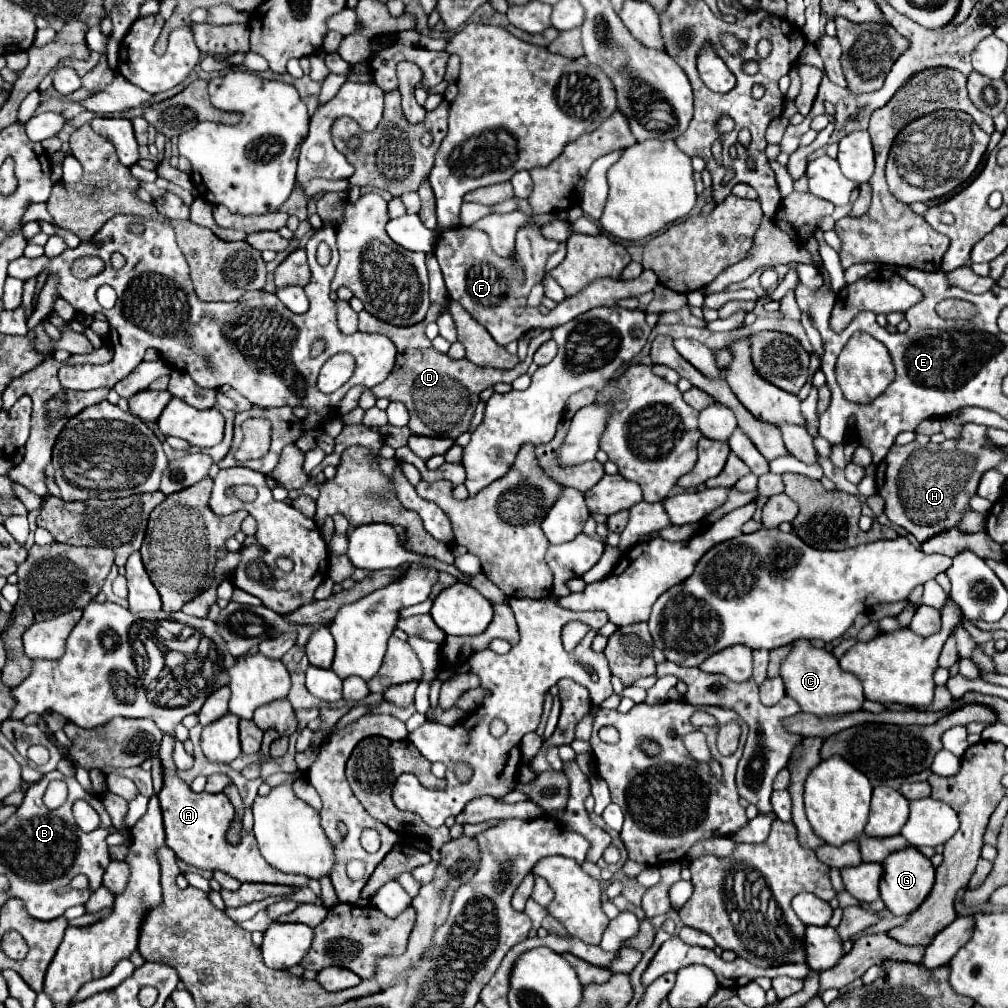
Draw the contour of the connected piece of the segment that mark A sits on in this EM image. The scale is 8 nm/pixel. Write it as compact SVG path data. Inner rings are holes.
M165 735L159 751L163 771L165 771L165 783L159 793L159 803L163 811L163 823L165 823L165 845L171 847L179 859L183 859L187 865L193 865L197 869L223 871L241 883L245 881L247 883L281 883L281 885L307 887L309 879L305 875L281 873L279 869L271 867L261 857L253 833L241 829L239 843L231 845L227 841L227 831L231 829L231 823L235 819L235 809L231 801L225 797L225 793L217 793L217 795L193 793L191 787L177 777L171 753L173 753L173 739Z

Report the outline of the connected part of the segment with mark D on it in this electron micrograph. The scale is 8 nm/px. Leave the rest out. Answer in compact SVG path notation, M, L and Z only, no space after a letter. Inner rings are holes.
M367 311L359 313L359 331L365 333L381 333L389 337L395 347L397 347L397 359L395 367L389 373L389 377L381 383L375 385L371 391L377 397L387 397L387 399L397 399L405 403L405 407L411 413L413 423L409 423L409 429L413 435L427 435L427 437L453 437L457 439L461 433L469 429L471 417L475 413L475 407L479 403L479 393L495 383L513 383L517 377L527 373L527 367L531 365L533 353L539 349L541 343L551 339L551 331L545 331L543 335L537 335L529 343L529 353L523 363L517 363L513 369L489 369L489 367L477 367L471 361L465 359L449 359L447 355L437 353L431 347L431 341L425 337L425 323L431 321L431 315L411 327L395 327L389 325Z

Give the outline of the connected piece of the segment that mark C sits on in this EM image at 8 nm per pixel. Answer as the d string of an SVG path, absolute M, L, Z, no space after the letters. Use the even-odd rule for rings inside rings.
M797 639L791 645L789 655L781 663L781 679L785 685L785 693L799 703L801 711L813 713L817 717L853 713L859 711L865 701L861 681L853 673L843 671L833 653L825 649L815 649L807 639Z

